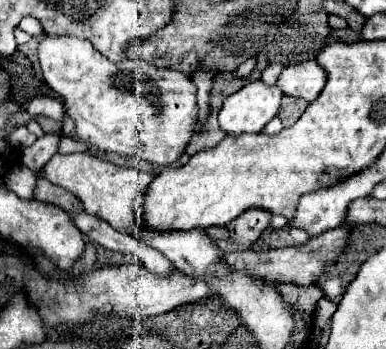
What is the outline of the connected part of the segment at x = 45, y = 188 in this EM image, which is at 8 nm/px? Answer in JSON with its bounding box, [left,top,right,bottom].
[34,177,82,213]

